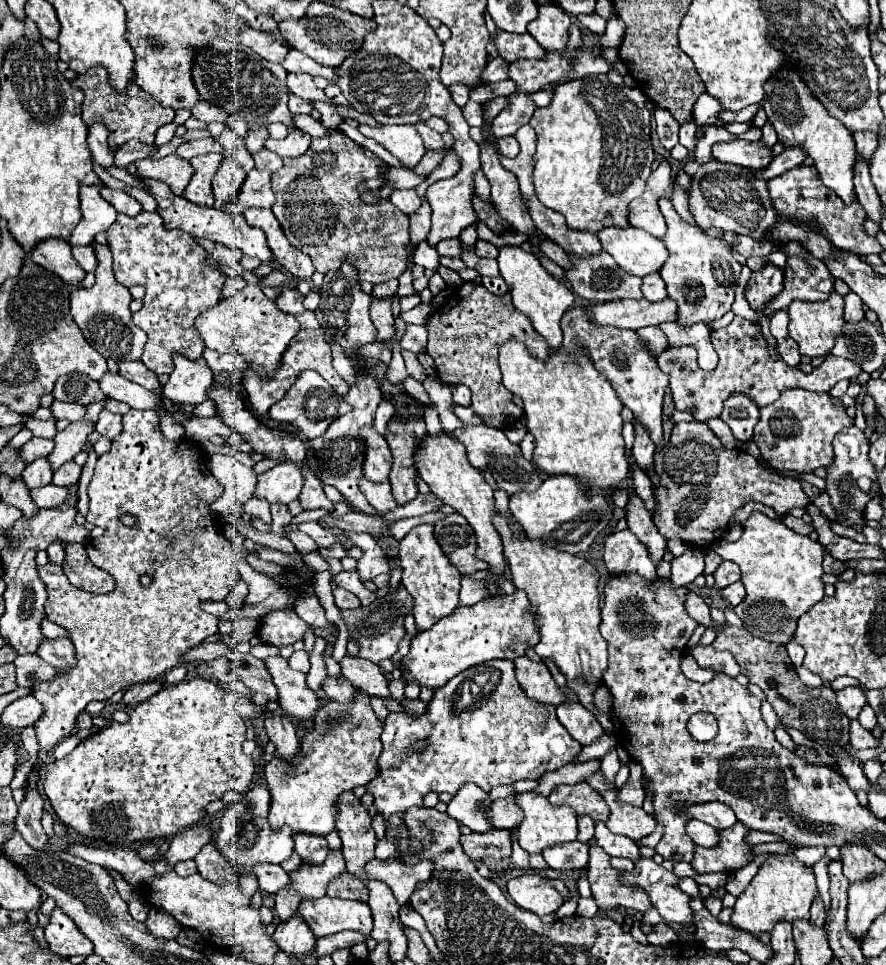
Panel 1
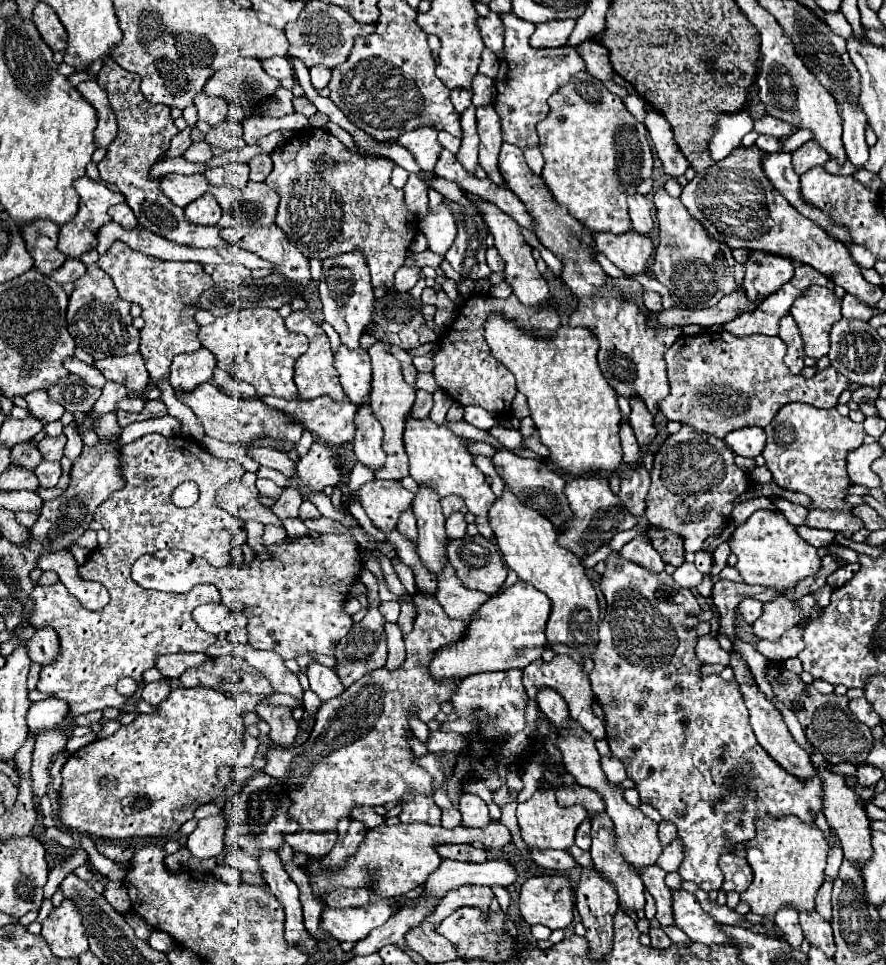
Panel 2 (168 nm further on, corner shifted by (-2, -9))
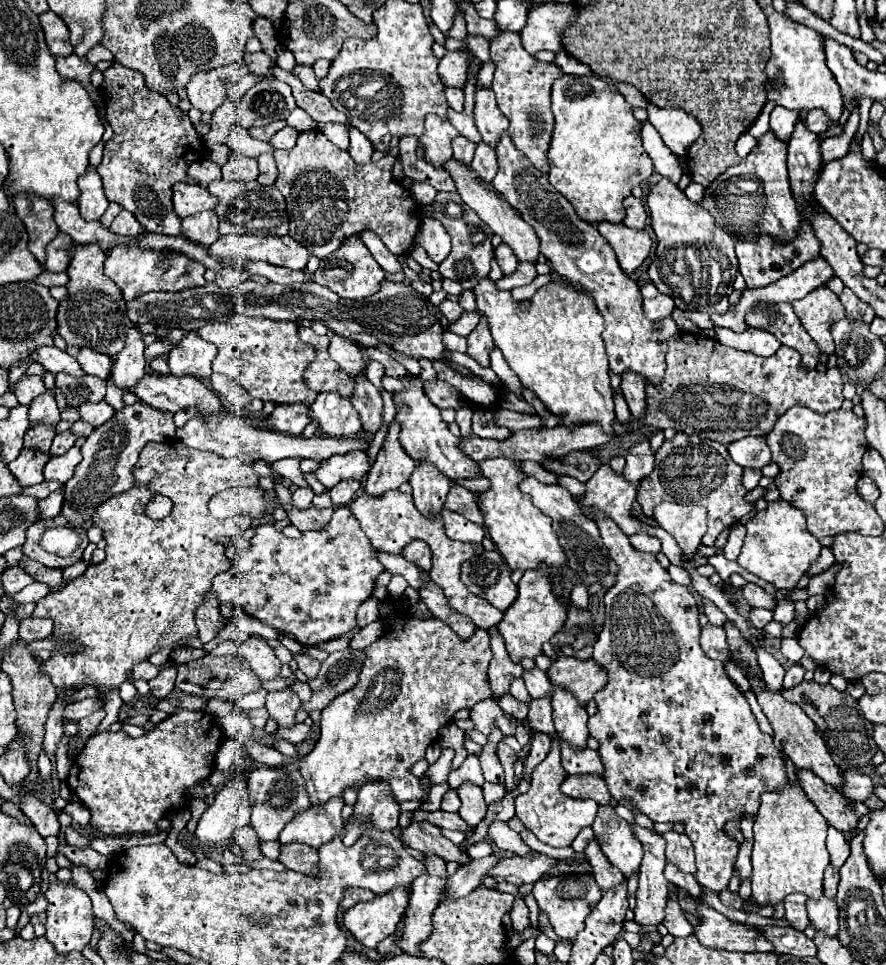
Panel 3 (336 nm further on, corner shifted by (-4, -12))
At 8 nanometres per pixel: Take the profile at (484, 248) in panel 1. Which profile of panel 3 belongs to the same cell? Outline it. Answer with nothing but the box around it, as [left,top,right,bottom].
[495,244,519,276]

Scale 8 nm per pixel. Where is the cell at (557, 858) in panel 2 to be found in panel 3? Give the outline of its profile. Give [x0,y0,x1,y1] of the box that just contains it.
[489,822,535,856]

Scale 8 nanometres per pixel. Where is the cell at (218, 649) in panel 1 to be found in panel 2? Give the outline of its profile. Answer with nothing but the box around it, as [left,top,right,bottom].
[157,653,207,679]

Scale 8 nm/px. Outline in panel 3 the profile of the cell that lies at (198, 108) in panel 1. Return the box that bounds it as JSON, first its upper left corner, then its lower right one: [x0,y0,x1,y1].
[187,62,249,114]

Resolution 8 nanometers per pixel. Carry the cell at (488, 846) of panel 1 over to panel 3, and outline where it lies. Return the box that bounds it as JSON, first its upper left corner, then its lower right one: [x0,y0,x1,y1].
[401,822,471,864]

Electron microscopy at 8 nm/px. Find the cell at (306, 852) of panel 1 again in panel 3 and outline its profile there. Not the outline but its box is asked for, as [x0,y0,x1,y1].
[279,798,345,848]

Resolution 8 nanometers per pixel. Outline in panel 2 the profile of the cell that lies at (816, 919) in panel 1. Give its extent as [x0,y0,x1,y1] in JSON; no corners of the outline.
[817,877,833,917]

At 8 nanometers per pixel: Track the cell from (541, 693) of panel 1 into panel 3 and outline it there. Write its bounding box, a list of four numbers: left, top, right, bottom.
[547,654,607,706]

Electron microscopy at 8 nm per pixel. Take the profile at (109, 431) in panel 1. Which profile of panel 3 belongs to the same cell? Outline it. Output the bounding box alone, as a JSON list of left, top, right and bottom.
[79,402,115,428]

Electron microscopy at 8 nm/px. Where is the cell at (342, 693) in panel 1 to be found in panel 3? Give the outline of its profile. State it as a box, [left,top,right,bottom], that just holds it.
[295,654,319,680]

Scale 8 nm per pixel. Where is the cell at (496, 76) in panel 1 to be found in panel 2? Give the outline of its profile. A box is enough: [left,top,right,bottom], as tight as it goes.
[451,89,471,113]

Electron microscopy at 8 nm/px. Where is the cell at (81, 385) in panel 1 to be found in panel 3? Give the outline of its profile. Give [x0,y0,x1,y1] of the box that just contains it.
[55,374,105,408]

